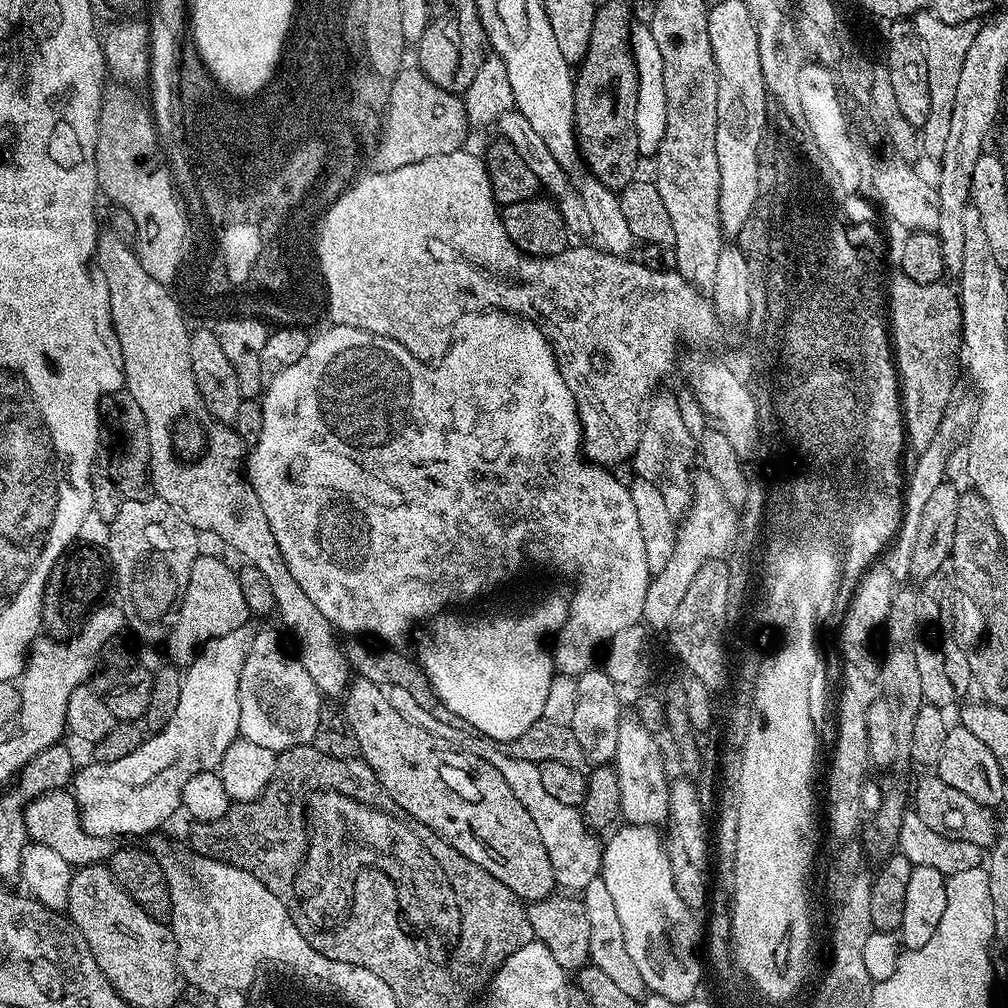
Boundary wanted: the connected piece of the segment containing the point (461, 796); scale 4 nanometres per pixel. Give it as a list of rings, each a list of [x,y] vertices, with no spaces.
[[[353,679],[343,697],[342,707],[344,717],[350,722],[350,730],[354,730],[360,743],[359,755],[364,763],[370,766],[370,770],[374,770],[374,774],[380,785],[386,790],[386,794],[390,798],[394,798],[394,802],[407,816],[411,816],[419,825],[430,826],[430,830],[438,833],[446,842],[450,842],[450,846],[454,846],[454,850],[458,850],[458,854],[470,858],[470,862],[474,862],[478,866],[482,866],[482,870],[494,874],[494,878],[498,878],[498,882],[502,882],[502,886],[510,886],[510,890],[514,890],[514,894],[519,896],[521,900],[525,902],[546,900],[557,891],[558,885],[554,878],[554,866],[550,866],[550,854],[546,854],[546,846],[542,846],[542,834],[538,834],[538,826],[534,826],[534,818],[530,818],[530,814],[526,814],[526,806],[522,806],[522,802],[518,802],[518,798],[514,798],[514,790],[510,790],[506,778],[502,778],[502,774],[498,774],[498,770],[494,770],[494,766],[490,766],[490,762],[465,752],[463,748],[455,744],[449,744],[440,736],[430,734],[430,730],[422,730],[422,726],[418,726],[412,720],[407,720],[402,714],[398,714],[398,710],[394,710],[394,706],[390,706],[383,687],[369,680]]]

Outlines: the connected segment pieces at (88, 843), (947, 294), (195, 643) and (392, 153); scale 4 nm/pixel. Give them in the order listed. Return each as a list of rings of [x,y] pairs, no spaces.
[[[68,790],[45,792],[28,801],[23,809],[24,825],[33,841],[50,846],[66,862],[73,866],[98,864],[107,861],[114,851],[109,837],[95,836],[80,827],[80,809],[76,806],[76,797]]]
[[[896,274],[892,281],[888,280],[886,284],[887,299],[887,320],[892,323],[896,329],[896,337],[891,340],[891,348],[895,355],[896,370],[899,372],[899,396],[902,401],[902,419],[904,421],[904,430],[906,440],[909,445],[912,444],[916,450],[923,450],[930,446],[940,435],[940,423],[944,418],[944,413],[949,410],[952,404],[952,391],[956,388],[956,364],[958,368],[958,353],[960,351],[960,327],[962,326],[962,310],[960,309],[960,298],[955,287],[952,288],[948,282],[938,284],[923,284],[914,282],[914,278],[906,278],[902,274]]]
[[[201,554],[196,557],[194,566],[190,566],[190,582],[186,586],[186,594],[180,600],[180,607],[168,630],[166,645],[168,656],[177,669],[188,668],[200,649],[214,638],[222,638],[234,630],[245,627],[250,620],[246,606],[246,598],[242,598],[242,586],[238,586],[237,569],[231,568],[224,560],[216,556]]]
[[[419,66],[401,67],[390,86],[391,113],[383,118],[380,140],[370,156],[371,171],[389,172],[398,166],[410,166],[426,158],[459,152],[470,133],[464,101],[457,93],[442,90]]]

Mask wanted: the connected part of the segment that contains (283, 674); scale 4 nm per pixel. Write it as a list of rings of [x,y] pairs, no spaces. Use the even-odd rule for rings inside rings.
[[[257,631],[248,647],[236,695],[240,700],[240,736],[277,754],[299,744],[312,743],[322,707],[314,678],[306,674],[300,661],[285,648],[274,633]]]

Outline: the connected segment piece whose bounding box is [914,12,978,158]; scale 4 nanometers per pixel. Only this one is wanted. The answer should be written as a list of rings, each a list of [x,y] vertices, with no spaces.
[[[917,12],[914,17],[916,33],[926,50],[926,70],[930,78],[930,118],[926,118],[922,129],[922,152],[925,157],[940,158],[946,150],[946,138],[950,135],[950,120],[958,95],[958,77],[962,74],[962,62],[976,37],[975,23],[947,24],[933,12]]]

